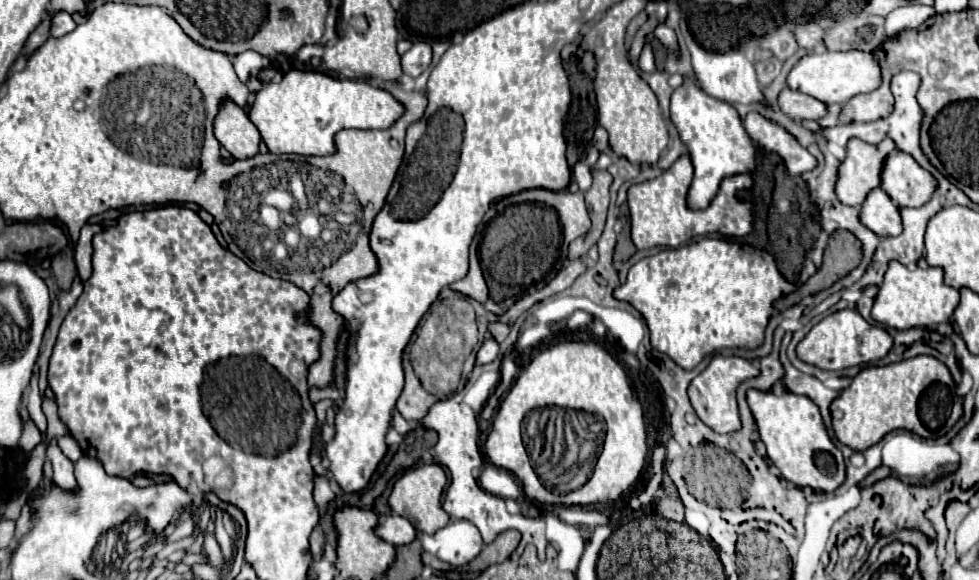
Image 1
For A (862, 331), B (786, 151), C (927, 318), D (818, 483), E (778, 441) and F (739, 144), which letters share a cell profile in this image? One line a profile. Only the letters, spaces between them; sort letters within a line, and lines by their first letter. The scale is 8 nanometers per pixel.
A
B
C
D E
F

